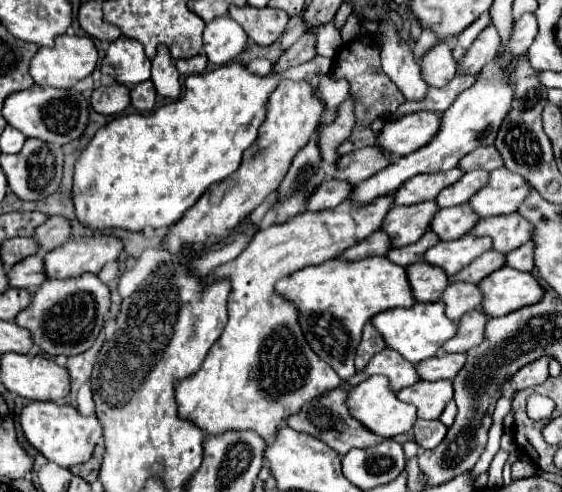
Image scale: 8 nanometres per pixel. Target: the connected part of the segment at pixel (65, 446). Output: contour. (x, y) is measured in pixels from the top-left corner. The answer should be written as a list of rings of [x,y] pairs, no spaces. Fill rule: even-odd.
[[[29,402],[21,410],[19,424],[25,434],[25,440],[49,462],[55,462],[63,468],[87,462],[93,454],[97,438],[103,434],[103,428],[99,426],[95,416],[83,416],[77,408],[57,402]]]

